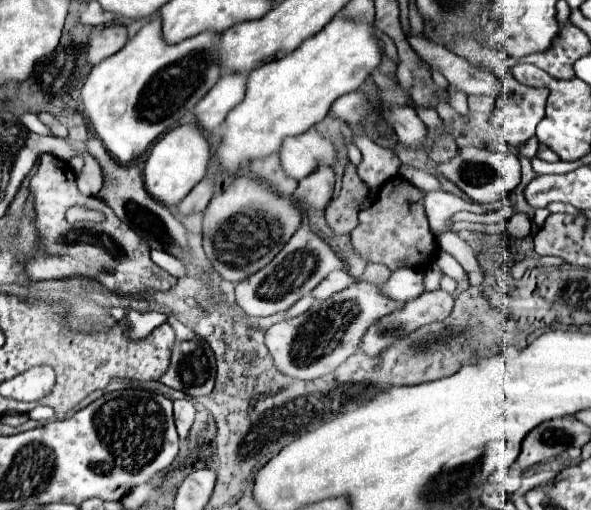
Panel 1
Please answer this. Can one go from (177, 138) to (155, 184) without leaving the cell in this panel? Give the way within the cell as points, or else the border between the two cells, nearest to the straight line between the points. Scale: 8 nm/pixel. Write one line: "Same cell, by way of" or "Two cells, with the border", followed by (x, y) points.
Same cell, by way of (162, 161)

